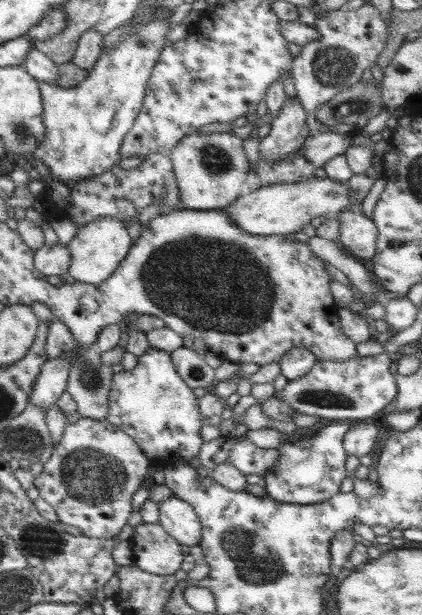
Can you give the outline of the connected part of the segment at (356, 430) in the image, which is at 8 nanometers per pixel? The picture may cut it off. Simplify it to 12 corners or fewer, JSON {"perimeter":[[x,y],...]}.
{"perimeter":[[373,420],[351,426],[343,436],[350,456],[366,456],[378,438]]}

